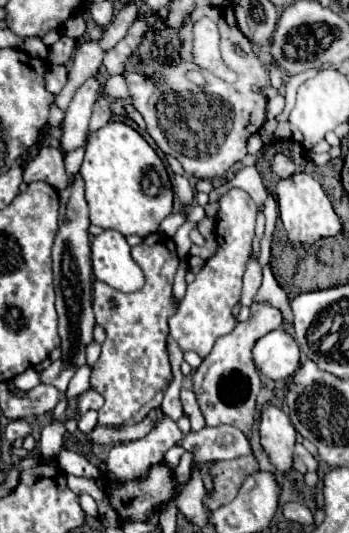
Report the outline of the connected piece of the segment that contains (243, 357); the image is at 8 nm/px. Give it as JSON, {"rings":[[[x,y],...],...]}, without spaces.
{"rings":[[[253,302],[249,320],[239,322],[229,334],[221,336],[215,342],[211,354],[203,360],[203,364],[193,374],[193,384],[195,384],[193,390],[201,404],[201,412],[205,416],[207,426],[231,424],[249,436],[251,426],[255,422],[255,398],[261,390],[261,380],[253,364],[251,350],[261,336],[281,326],[283,326],[283,314],[279,308],[271,306],[269,302]]]}

